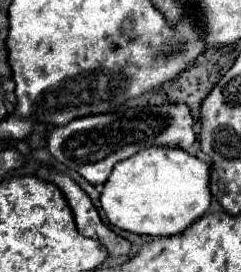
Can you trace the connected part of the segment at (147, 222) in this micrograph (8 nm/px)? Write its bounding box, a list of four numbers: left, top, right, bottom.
[101,148,209,236]

